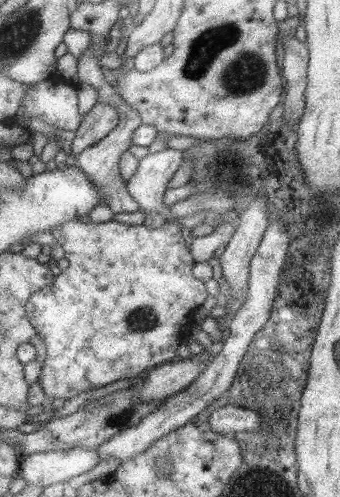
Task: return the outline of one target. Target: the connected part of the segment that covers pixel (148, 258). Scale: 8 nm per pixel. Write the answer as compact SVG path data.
M75 219L68 220L64 224L58 224L58 226L52 226L50 232L63 248L64 258L68 259L69 266L54 277L50 286L45 286L35 292L25 306L28 320L39 332L46 345L46 360L42 363L38 383L44 389L45 395L48 395L48 400L74 399L80 392L100 388L111 382L116 382L116 380L124 380L124 378L129 381L136 381L152 367L177 360L178 352L176 349L190 335L194 327L196 311L207 298L203 282L192 275L192 268L197 262L194 261L190 249L186 247L186 242L182 238L178 225L166 221L160 228L148 229L145 225L128 225L113 220L101 223L92 221L84 223Z

